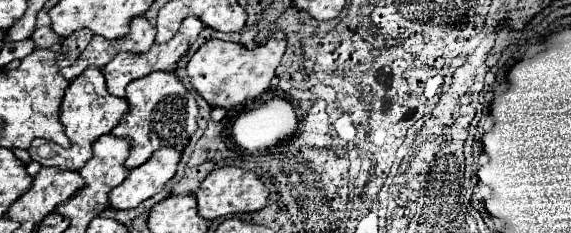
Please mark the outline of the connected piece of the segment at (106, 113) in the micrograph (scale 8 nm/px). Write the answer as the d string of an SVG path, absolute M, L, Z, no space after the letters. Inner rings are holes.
M90 67L70 83L70 87L64 93L62 105L60 105L60 117L62 117L62 125L66 127L66 137L70 139L70 147L64 149L64 147L56 145L54 141L34 139L28 153L34 161L38 161L44 167L56 167L56 169L62 169L62 171L78 171L92 157L92 143L100 135L110 133L122 121L122 117L126 113L128 113L128 103L124 99L112 97L106 91L102 69ZM44 149L48 153L42 153Z

